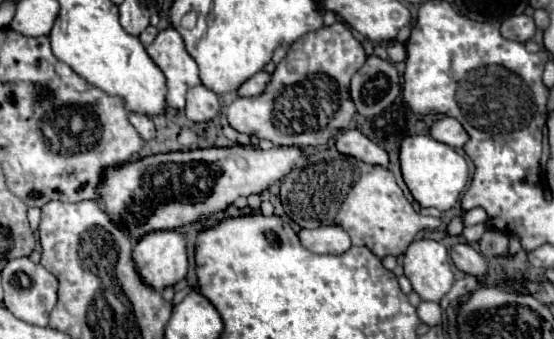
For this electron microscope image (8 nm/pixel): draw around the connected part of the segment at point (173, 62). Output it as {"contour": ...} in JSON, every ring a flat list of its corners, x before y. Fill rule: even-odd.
{"contour":[[172,27,160,31,146,51,166,77,166,105,182,111,186,91,198,85,200,79,198,65,188,55,180,33]]}

